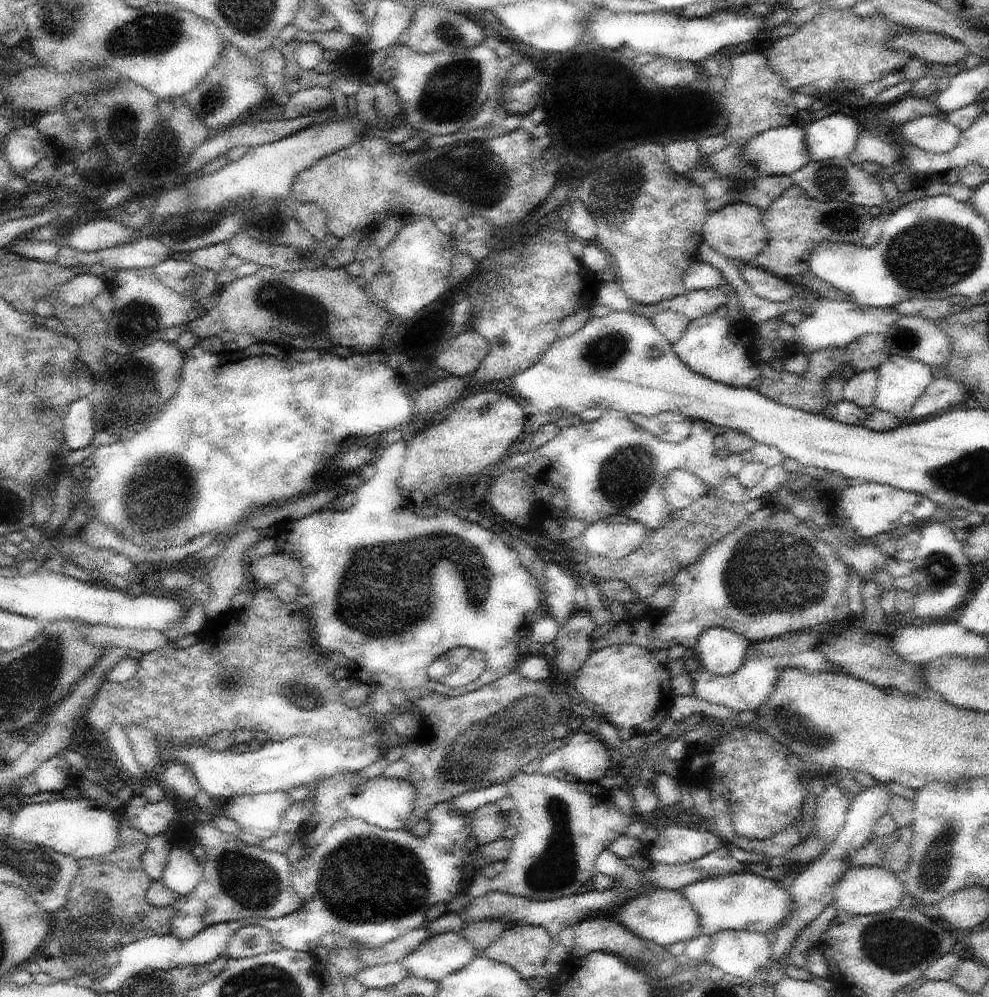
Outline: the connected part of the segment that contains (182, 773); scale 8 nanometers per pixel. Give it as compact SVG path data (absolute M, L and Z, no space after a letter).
M178 760L165 765L161 777L160 781L164 789L186 802L193 800L201 790L200 784L196 780L196 774L192 774L192 770Z

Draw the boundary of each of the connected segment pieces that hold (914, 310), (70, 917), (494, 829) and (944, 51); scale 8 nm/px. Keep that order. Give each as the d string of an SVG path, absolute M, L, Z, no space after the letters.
M912 298L904 300L895 308L901 316L922 316L938 326L944 318L952 315L952 304L944 299Z
M124 820L120 830L120 848L106 856L96 856L96 858L84 858L78 860L78 878L72 886L70 900L68 904L58 912L56 924L52 930L52 938L47 940L40 951L33 957L38 963L41 972L52 976L56 981L71 981L76 976L82 974L92 974L98 972L100 968L106 966L108 969L115 968L119 964L120 952L131 943L150 936L163 936L169 934L169 922L172 921L176 908L158 908L152 906L146 898L148 888L152 880L144 871L142 856L146 851L146 844L149 837L129 826Z
M496 802L478 808L473 814L471 845L488 845L502 838L509 822Z
M933 31L904 32L890 38L886 44L890 50L904 50L911 57L924 60L930 65L957 64L971 55L966 44Z

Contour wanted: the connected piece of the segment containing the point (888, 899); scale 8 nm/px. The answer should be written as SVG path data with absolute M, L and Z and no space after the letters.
M876 866L851 867L842 876L840 884L836 886L834 894L834 904L836 904L836 914L850 912L850 914L872 915L895 910L902 907L902 898L905 894L905 884L903 879L899 879L898 874Z

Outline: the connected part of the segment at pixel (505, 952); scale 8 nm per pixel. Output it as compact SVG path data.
M530 924L511 925L483 954L512 966L524 980L530 981L543 972L553 946L548 930Z

